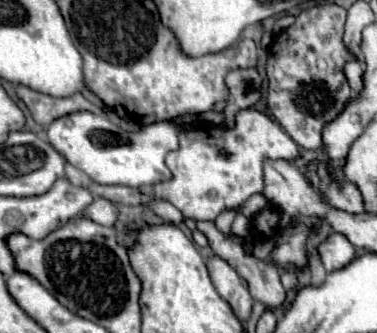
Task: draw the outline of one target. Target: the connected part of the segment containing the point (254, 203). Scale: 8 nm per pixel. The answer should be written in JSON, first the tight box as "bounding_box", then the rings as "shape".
{"bounding_box":[238,194,267,219],"shape":[[[263,194],[251,196],[238,210],[249,219],[252,219],[260,210],[267,205],[267,200]]]}

